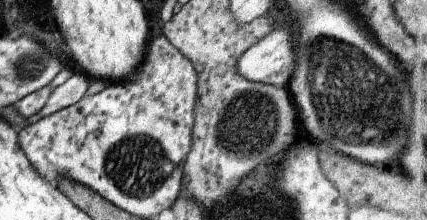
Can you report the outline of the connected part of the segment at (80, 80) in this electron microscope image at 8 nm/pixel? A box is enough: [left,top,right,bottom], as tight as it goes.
[36,74,93,120]

